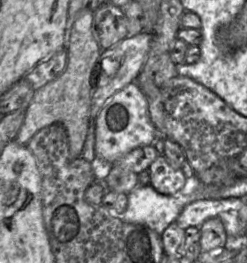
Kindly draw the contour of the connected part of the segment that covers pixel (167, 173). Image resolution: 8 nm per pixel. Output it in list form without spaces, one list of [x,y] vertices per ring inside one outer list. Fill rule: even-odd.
[[[158,155],[150,165],[150,185],[160,194],[175,195],[186,185],[182,169],[172,168],[164,155]]]

